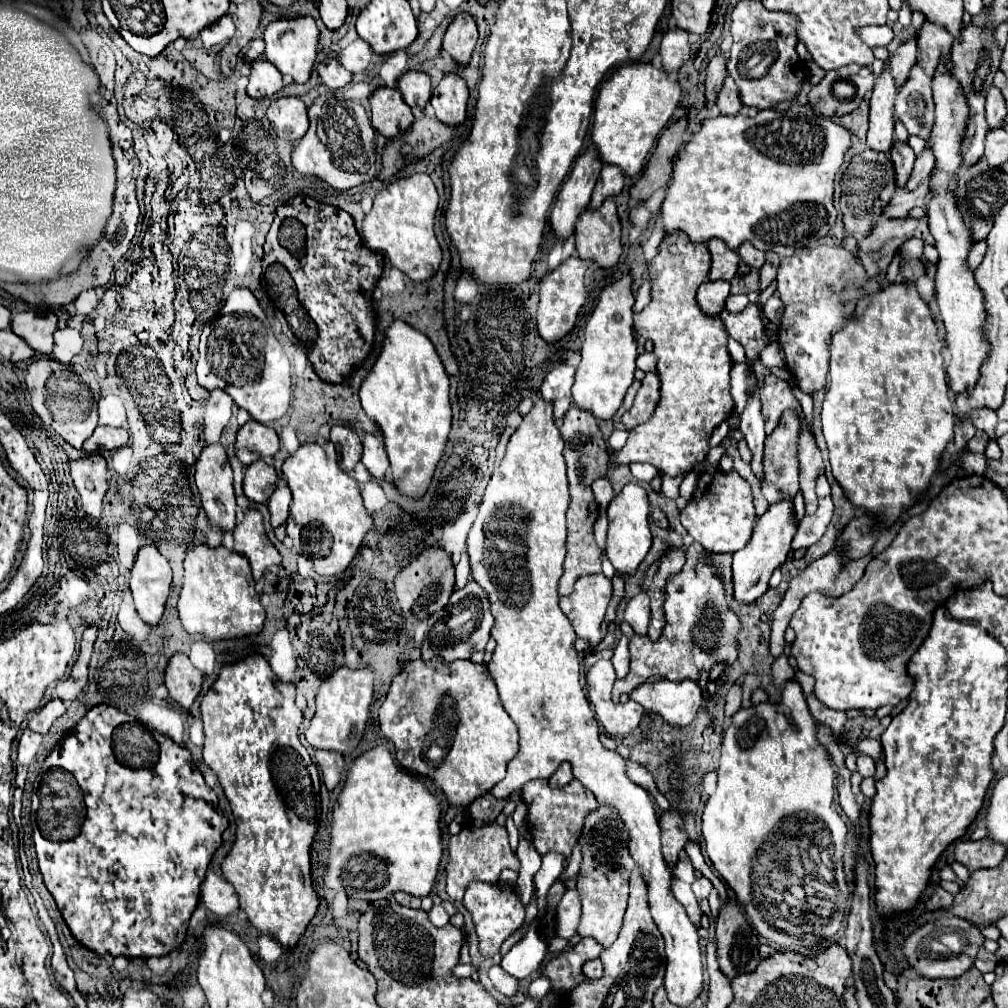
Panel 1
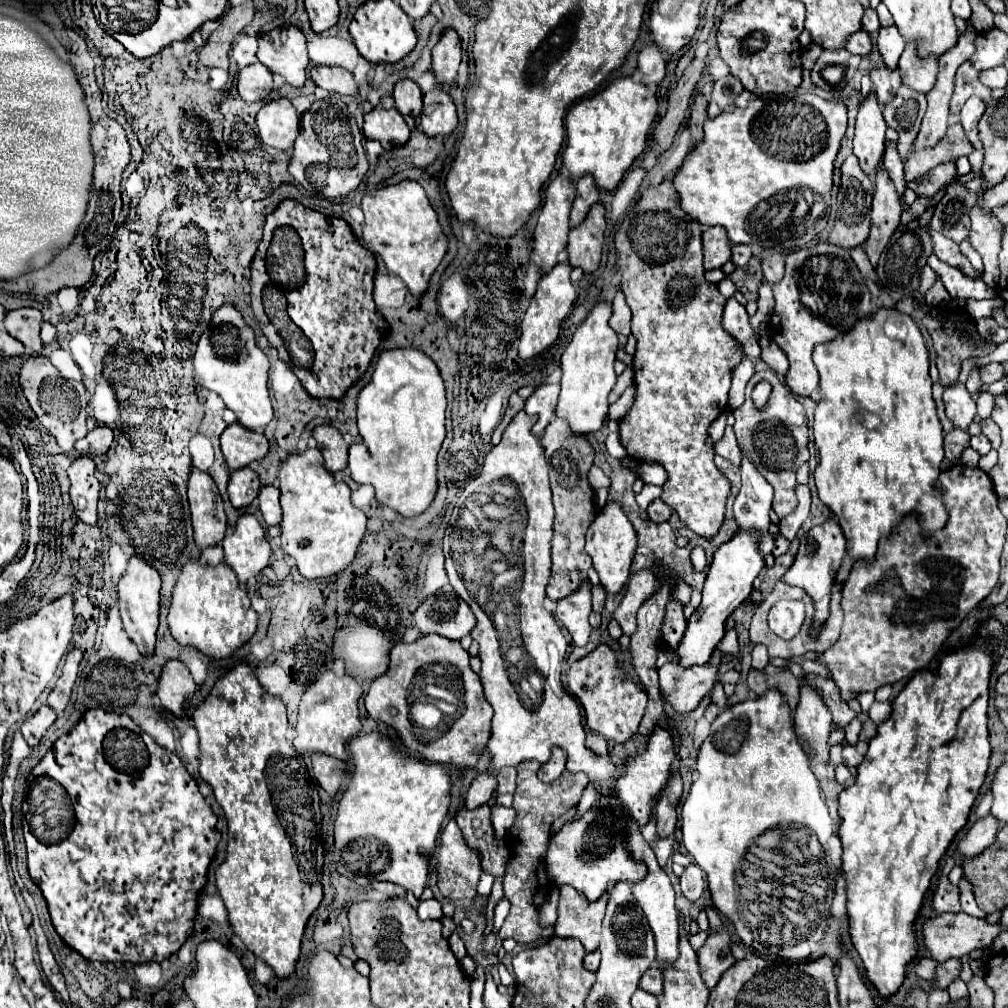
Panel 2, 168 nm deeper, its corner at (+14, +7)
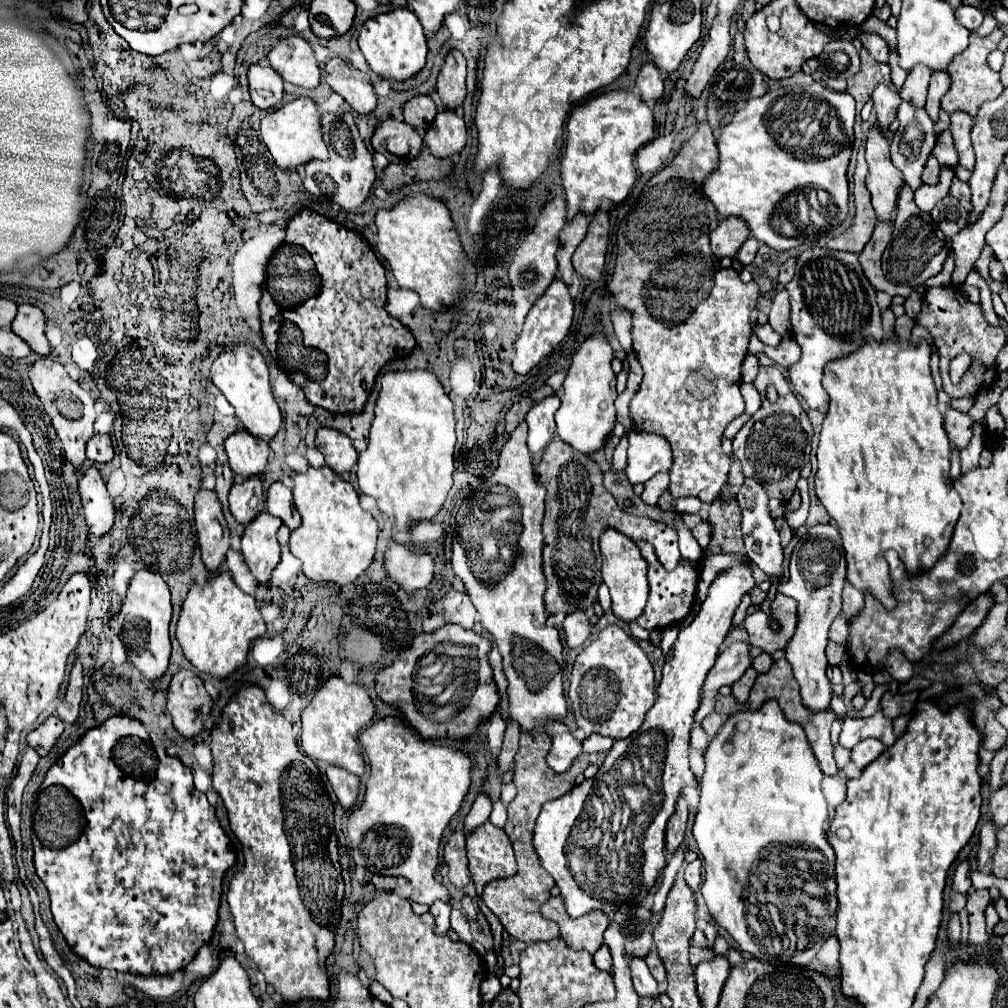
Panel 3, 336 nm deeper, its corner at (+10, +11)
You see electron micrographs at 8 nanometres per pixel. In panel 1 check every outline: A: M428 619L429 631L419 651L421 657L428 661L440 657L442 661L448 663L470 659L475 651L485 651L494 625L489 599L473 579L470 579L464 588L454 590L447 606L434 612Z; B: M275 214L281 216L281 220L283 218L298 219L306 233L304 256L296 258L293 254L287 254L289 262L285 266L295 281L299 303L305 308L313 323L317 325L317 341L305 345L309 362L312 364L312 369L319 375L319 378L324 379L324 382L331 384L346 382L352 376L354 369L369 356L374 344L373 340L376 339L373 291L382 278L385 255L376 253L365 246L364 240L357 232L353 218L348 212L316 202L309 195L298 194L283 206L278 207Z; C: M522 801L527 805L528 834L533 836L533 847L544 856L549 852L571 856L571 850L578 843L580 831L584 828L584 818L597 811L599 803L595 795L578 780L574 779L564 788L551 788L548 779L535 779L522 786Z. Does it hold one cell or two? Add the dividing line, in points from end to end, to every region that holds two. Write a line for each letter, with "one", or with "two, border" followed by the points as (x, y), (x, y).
A: one
B: one
C: one

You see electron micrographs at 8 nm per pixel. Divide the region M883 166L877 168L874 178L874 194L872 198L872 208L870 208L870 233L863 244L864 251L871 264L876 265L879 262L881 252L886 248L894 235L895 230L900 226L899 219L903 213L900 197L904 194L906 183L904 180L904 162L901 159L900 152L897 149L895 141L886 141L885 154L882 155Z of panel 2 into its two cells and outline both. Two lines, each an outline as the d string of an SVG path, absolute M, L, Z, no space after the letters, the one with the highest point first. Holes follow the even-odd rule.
M886 141L885 154L882 155L883 166L889 170L899 196L904 194L906 183L904 180L904 162L901 159L900 152L897 149L895 141Z
M884 166L877 168L872 182L874 182L874 194L870 208L870 233L863 247L870 263L876 265L881 252L900 226L899 219L904 210L888 169Z

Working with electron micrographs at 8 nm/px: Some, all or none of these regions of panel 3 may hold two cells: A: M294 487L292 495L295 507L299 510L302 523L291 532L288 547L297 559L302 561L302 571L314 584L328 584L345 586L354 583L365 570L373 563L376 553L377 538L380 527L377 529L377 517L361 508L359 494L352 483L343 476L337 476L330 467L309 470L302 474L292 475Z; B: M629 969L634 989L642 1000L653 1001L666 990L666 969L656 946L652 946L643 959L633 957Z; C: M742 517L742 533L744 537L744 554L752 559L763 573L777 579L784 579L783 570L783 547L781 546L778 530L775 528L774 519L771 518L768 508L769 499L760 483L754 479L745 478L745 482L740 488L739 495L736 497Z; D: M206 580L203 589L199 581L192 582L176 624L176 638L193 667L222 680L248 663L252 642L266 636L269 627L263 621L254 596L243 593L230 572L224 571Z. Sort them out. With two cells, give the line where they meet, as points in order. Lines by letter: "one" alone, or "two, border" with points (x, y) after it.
A: one
B: two, border (644, 957), (646, 967), (661, 990)
C: one
D: one

